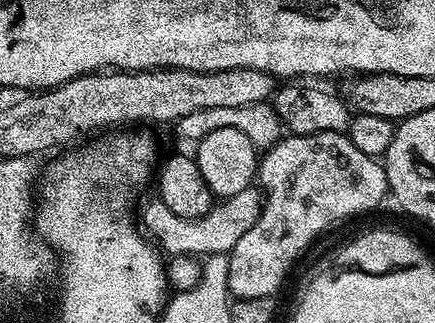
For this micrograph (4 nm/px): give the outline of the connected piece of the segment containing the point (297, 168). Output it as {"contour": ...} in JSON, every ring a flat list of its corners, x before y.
{"contour":[[321,132,320,134,291,134,290,136,280,137,279,141,274,142,272,146,262,151,259,160,259,169,257,171,257,185,265,195,263,207,257,216,257,224,237,240,237,244,229,251,229,272,227,273,227,289,232,299,240,298,269,298,278,295,278,290,282,288,283,281,287,278,287,273,295,266,295,261,314,244,315,238,319,238,326,232,330,226,335,226,338,222,343,222,346,218,355,218,358,214,367,214,370,210,375,210,383,202,383,197,388,197,387,172,384,163,378,158,365,156,355,145,347,139,346,133,343,132]]}

